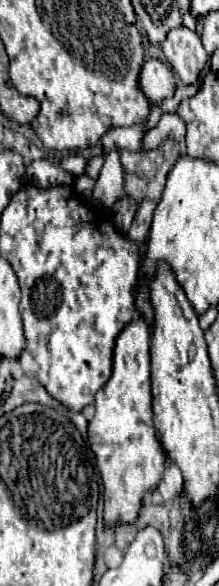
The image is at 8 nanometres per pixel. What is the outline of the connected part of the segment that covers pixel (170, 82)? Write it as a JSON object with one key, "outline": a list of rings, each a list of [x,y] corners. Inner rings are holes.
{"outline":[[[149,59],[143,63],[143,67],[139,71],[139,87],[151,103],[159,103],[165,97],[173,95],[175,75],[165,63]]]}

